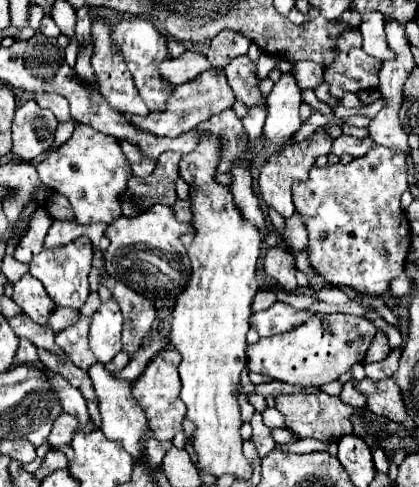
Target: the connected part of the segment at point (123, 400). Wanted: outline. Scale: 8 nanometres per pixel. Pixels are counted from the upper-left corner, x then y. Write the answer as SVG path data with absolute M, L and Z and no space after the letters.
M102 363L92 365L88 373L98 397L98 407L102 415L102 433L108 439L120 439L124 449L128 449L128 453L134 457L134 463L138 463L144 455L144 435L148 431L148 419L144 409L132 399L132 393L130 393L132 385L128 385L128 381L116 381L116 377L110 371L106 371Z

